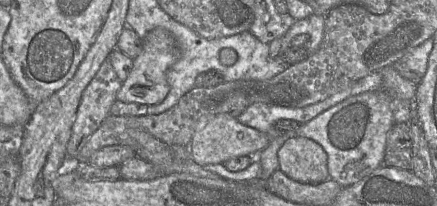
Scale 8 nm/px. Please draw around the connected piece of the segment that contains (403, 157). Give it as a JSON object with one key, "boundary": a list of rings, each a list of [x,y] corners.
{"boundary":[[[394,121],[387,134],[384,163],[388,167],[412,171],[412,141],[407,123]]]}

